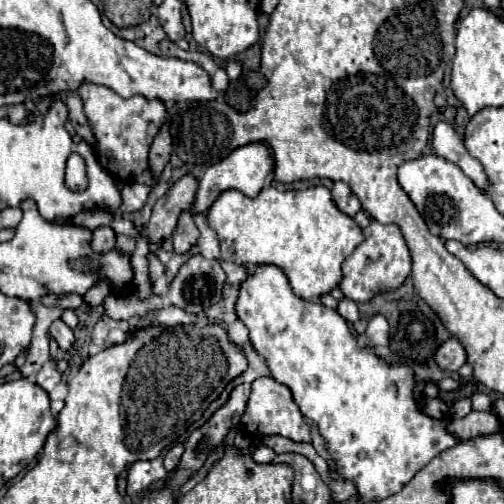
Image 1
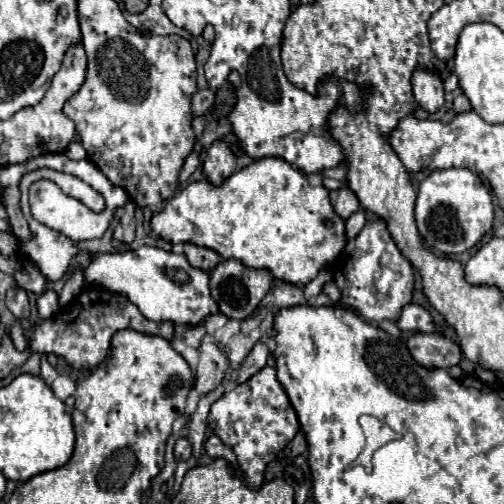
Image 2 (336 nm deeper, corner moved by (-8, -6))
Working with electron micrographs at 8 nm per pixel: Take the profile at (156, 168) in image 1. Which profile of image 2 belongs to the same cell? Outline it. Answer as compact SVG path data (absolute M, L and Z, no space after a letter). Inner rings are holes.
M200 89L192 97L192 115L200 117L214 105L214 91L212 89Z

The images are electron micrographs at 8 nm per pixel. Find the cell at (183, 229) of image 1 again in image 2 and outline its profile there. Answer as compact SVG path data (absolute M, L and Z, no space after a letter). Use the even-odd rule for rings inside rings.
M184 243L184 255L192 263L192 267L198 267L202 271L212 271L220 263L220 255L216 251L192 243Z

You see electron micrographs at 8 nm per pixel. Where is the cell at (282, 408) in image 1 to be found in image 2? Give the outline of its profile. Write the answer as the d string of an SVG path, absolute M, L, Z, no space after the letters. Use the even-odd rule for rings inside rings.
M264 367L246 383L236 385L228 395L216 401L210 409L208 425L224 445L232 447L250 487L262 485L262 473L268 465L268 457L280 453L300 429L296 411L290 407L290 399L284 387L278 383L276 371L272 367Z

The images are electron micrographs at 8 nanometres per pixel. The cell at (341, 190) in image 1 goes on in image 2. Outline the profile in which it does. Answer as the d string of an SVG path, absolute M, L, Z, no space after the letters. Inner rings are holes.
M342 187L338 191L330 191L330 201L334 205L334 211L342 217L342 219L348 219L352 213L356 213L360 209L360 203L358 203L358 197L348 189L348 187Z

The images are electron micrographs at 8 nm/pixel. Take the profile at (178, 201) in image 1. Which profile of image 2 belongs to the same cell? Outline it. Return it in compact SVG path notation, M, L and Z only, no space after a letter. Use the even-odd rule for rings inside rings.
M216 141L204 157L204 165L202 165L204 179L218 187L234 173L234 165L236 165L236 157L230 151L230 147L222 141Z

